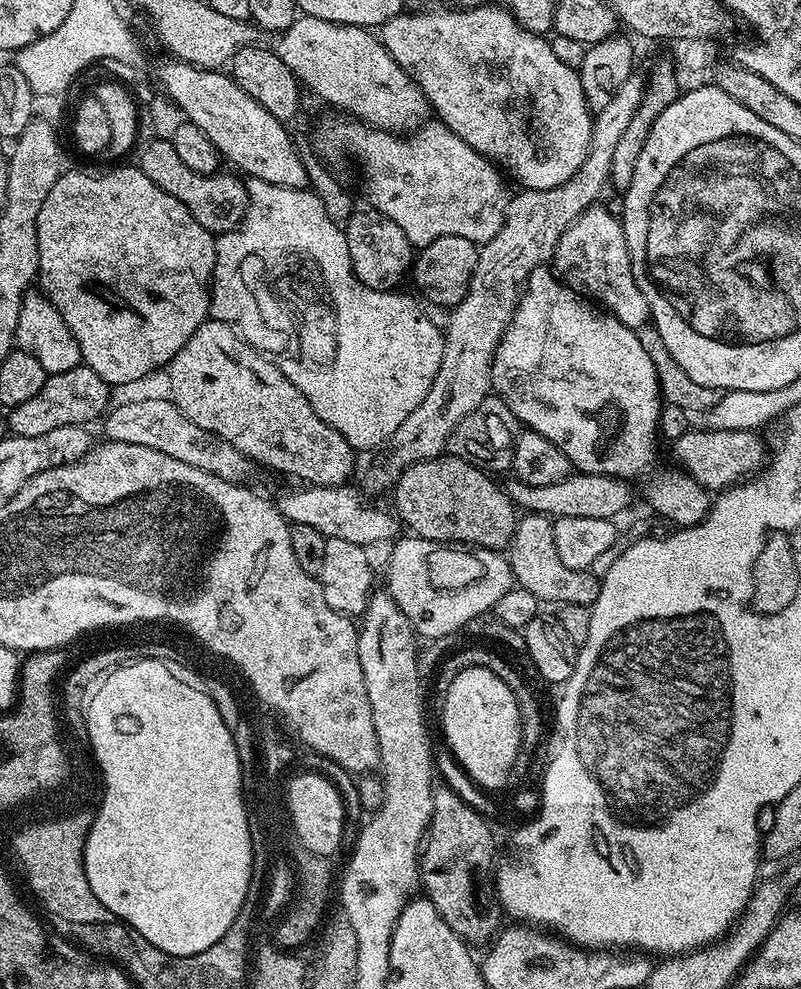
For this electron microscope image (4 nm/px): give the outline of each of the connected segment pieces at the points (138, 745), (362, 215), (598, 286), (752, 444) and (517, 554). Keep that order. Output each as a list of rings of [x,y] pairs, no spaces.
[[[133,659],[131,662],[124,662],[111,670],[105,678],[99,681],[98,690],[94,691],[90,697],[89,720],[86,723],[88,740],[92,743],[89,744],[90,751],[98,754],[99,760],[104,760],[104,773],[108,777],[110,785],[110,802],[101,812],[97,812],[100,820],[96,820],[96,828],[92,830],[92,840],[88,840],[88,876],[92,876],[92,888],[96,888],[96,892],[100,892],[100,900],[104,900],[104,904],[108,904],[108,908],[116,908],[116,912],[120,912],[120,916],[128,916],[128,920],[132,920],[132,924],[136,924],[136,928],[140,928],[140,932],[144,932],[144,936],[148,936],[148,940],[156,940],[156,944],[160,944],[160,950],[181,956],[182,954],[194,954],[194,942],[200,952],[205,945],[212,944],[212,940],[216,940],[216,936],[220,936],[220,932],[224,932],[224,927],[230,926],[239,913],[247,894],[244,891],[244,880],[248,880],[248,876],[244,873],[244,862],[240,858],[243,858],[248,852],[248,832],[244,832],[244,812],[240,812],[240,792],[236,792],[236,752],[233,752],[233,739],[230,731],[223,725],[215,702],[206,694],[199,693],[198,690],[188,686],[184,678],[176,677],[171,671],[176,673],[163,660]]]
[[[356,210],[343,225],[346,240],[349,242],[352,272],[358,282],[373,290],[397,291],[400,283],[406,280],[412,267],[414,249],[412,243],[402,234],[402,229],[390,222],[386,214],[375,210]]]
[[[587,208],[558,238],[558,246],[550,261],[560,280],[574,292],[583,294],[595,302],[608,315],[616,317],[627,328],[640,330],[649,323],[646,294],[638,286],[632,273],[630,250],[626,246],[626,234],[621,217],[608,208]]]
[[[693,430],[674,442],[676,460],[681,469],[695,478],[709,493],[716,494],[751,477],[761,467],[760,440],[756,432],[742,430]]]
[[[524,514],[517,519],[512,543],[506,552],[508,565],[512,567],[513,581],[519,587],[530,590],[545,605],[587,604],[592,605],[600,593],[600,580],[595,571],[579,572],[562,566],[552,545],[550,520],[547,515]]]

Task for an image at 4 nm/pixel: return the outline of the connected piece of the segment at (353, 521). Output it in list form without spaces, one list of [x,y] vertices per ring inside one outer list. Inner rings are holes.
[[[351,483],[335,484],[334,486],[296,486],[293,492],[285,494],[278,500],[280,513],[285,520],[292,524],[302,526],[314,526],[323,536],[334,538],[346,538],[346,542],[373,546],[372,544],[384,544],[397,539],[398,520],[391,511],[383,512],[372,504],[364,501],[365,493],[359,487],[352,488]]]

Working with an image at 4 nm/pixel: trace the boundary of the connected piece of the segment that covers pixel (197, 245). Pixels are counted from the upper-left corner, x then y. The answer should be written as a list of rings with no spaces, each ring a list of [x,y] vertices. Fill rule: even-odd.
[[[139,166],[132,168],[116,168],[113,172],[104,172],[101,176],[91,176],[88,172],[61,171],[59,178],[50,186],[50,194],[46,194],[46,202],[42,202],[42,210],[38,210],[36,219],[36,237],[38,238],[38,288],[49,302],[62,314],[68,329],[80,347],[80,359],[98,378],[102,378],[115,386],[120,383],[133,381],[144,374],[150,374],[156,369],[163,369],[171,364],[174,354],[186,346],[190,334],[198,330],[204,321],[209,319],[209,293],[212,283],[212,271],[215,268],[216,236],[190,214],[190,210],[178,198],[162,190],[146,174],[142,174]]]

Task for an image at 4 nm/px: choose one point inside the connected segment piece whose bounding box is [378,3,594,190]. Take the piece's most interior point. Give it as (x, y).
(501, 89)

